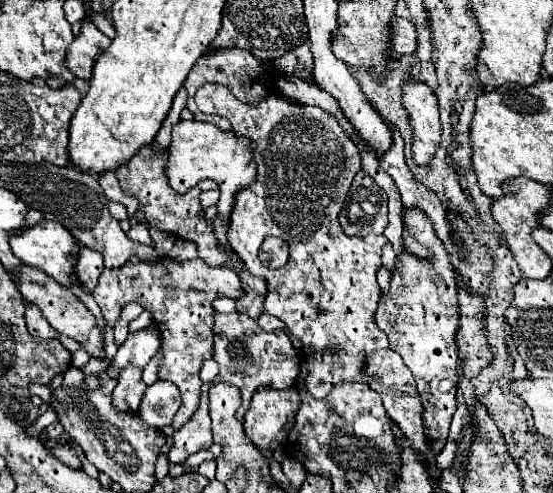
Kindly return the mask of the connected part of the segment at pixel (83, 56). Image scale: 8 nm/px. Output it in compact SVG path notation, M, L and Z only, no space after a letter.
M85 20L79 36L75 36L75 40L67 46L67 56L65 56L67 68L77 78L89 80L93 72L95 56L103 52L103 48L107 48L109 44L111 40L103 32L99 32L91 20Z

